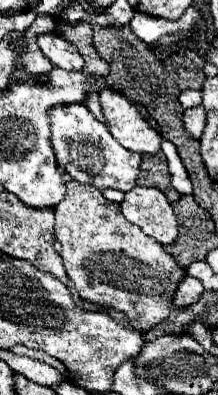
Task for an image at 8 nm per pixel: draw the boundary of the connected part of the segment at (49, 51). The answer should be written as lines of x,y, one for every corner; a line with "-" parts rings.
40,34
38,36
38,46
40,50
44,52
44,56
56,66
56,68
62,68
62,70
68,70
72,72
80,70
84,65
82,56
76,52
76,48
66,42
64,38
56,36
56,34

